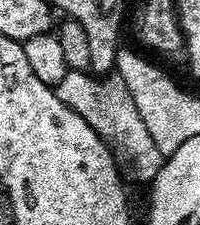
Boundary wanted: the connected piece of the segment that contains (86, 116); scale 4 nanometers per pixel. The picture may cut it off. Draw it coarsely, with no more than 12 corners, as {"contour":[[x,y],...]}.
{"contour":[[68,69],[62,104],[124,153],[144,182],[166,155],[122,78]]}

